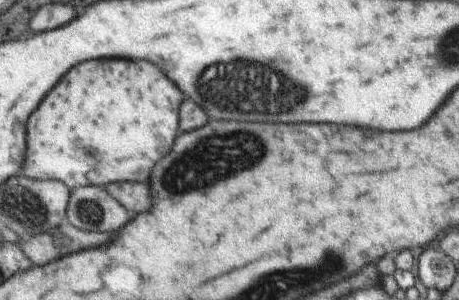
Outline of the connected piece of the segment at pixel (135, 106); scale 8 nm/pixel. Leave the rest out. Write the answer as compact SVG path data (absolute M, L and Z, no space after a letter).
M148 61L84 62L52 90L48 102L32 116L30 154L24 174L42 180L58 178L72 190L126 180L148 182L152 166L175 149L183 134L180 114L184 101L180 85Z

